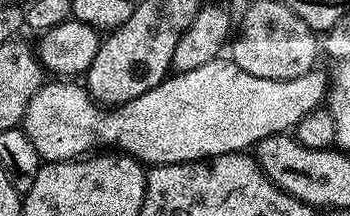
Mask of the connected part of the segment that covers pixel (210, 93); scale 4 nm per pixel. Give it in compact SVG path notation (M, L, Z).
M228 57L211 59L206 65L198 65L198 69L169 74L157 87L142 93L142 97L111 109L97 105L87 90L76 83L79 82L45 82L26 109L22 130L44 163L67 163L87 156L93 149L119 149L145 165L193 163L235 151L244 153L266 137L291 132L302 117L325 102L330 91L329 76L324 76L320 69L286 81L270 81L266 77L254 77L254 73L246 73L246 69L238 69Z

